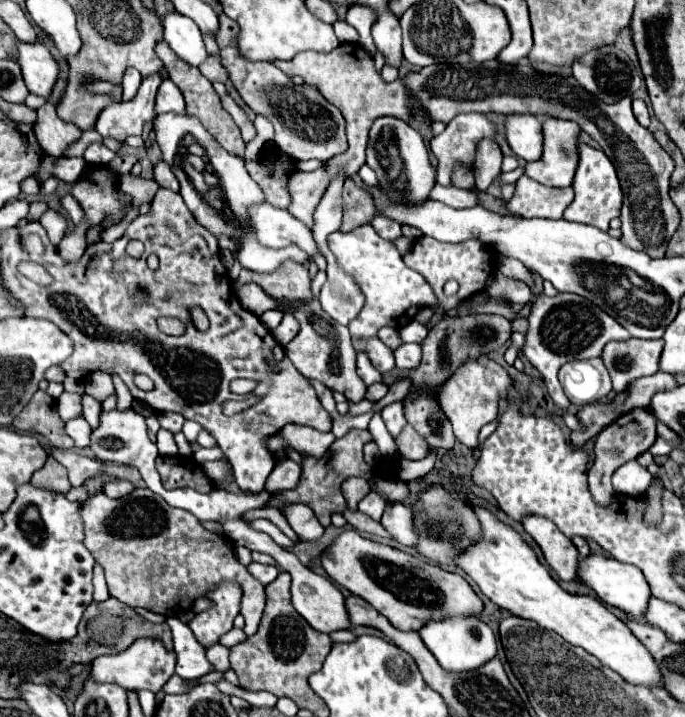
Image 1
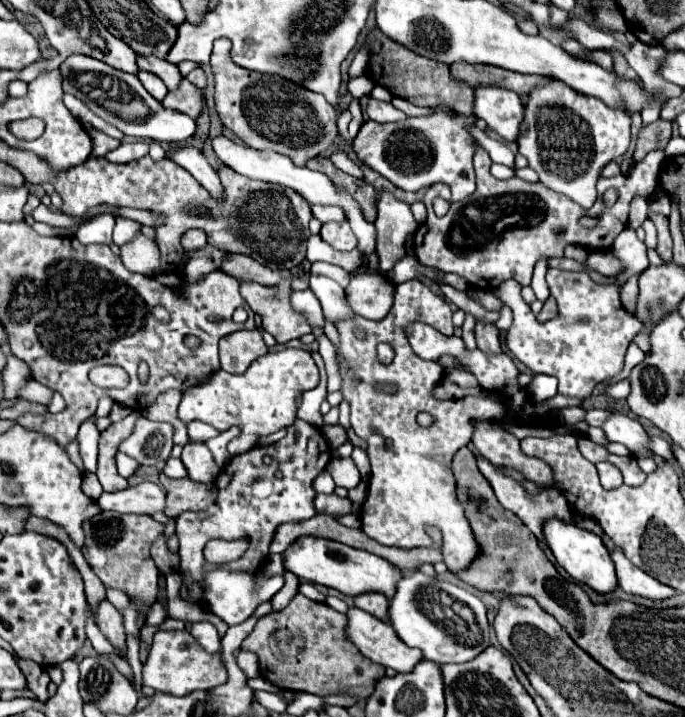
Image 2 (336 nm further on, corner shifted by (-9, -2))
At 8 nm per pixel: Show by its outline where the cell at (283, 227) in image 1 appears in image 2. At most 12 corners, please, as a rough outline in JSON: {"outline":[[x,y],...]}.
{"outline":[[176,147],[168,157],[214,195],[218,175],[198,147]]}

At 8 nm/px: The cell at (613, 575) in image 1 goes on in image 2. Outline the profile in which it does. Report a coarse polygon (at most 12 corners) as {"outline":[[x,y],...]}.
{"outline":[[544,521],[544,539],[568,575],[598,593],[616,587],[602,539]]}

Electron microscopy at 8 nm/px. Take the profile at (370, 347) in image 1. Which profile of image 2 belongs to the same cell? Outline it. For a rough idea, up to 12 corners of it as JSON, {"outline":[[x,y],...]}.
{"outline":[[310,275],[326,319],[352,317],[346,291],[330,277]]}

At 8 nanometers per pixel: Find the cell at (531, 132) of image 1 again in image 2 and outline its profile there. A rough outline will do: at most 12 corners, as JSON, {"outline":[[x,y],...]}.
{"outline":[[474,87],[474,115],[516,141],[524,103],[502,87]]}

